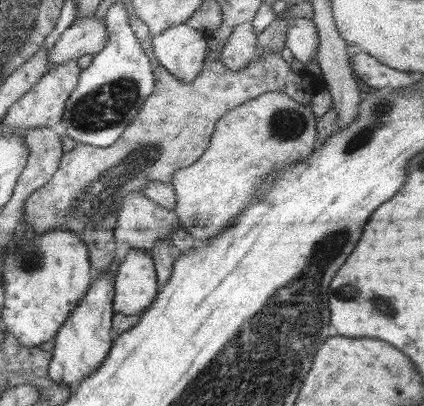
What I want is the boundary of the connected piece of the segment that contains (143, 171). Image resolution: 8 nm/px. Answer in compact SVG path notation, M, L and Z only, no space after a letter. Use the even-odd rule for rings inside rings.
M208 51L204 57L203 69L191 83L179 81L161 65L154 69L154 78L155 85L151 95L143 102L140 112L131 120L113 145L104 148L75 144L71 151L62 152L59 168L53 178L43 187L33 191L26 200L24 221L27 230L41 236L41 234L47 234L53 226L59 226L77 234L87 246L94 275L106 271L111 261L118 258L117 241L114 240L113 230L125 196L131 192L142 192L143 187L149 182L172 184L175 171L190 167L207 149L216 123L223 115L268 91L286 93L297 103L310 107L311 98L325 88L325 82L319 76L305 70L293 71L277 52L267 52L267 54L262 52L260 57L248 62L243 69L231 71L223 65L219 53Z

